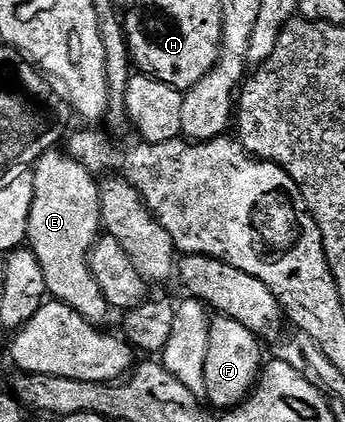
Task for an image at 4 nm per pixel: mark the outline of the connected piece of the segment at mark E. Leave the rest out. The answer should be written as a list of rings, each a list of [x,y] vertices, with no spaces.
[[[59,149],[47,151],[33,168],[33,209],[29,209],[26,246],[37,257],[45,273],[48,296],[69,305],[93,325],[103,325],[109,314],[101,287],[91,275],[91,250],[101,235],[100,184],[83,163]]]

